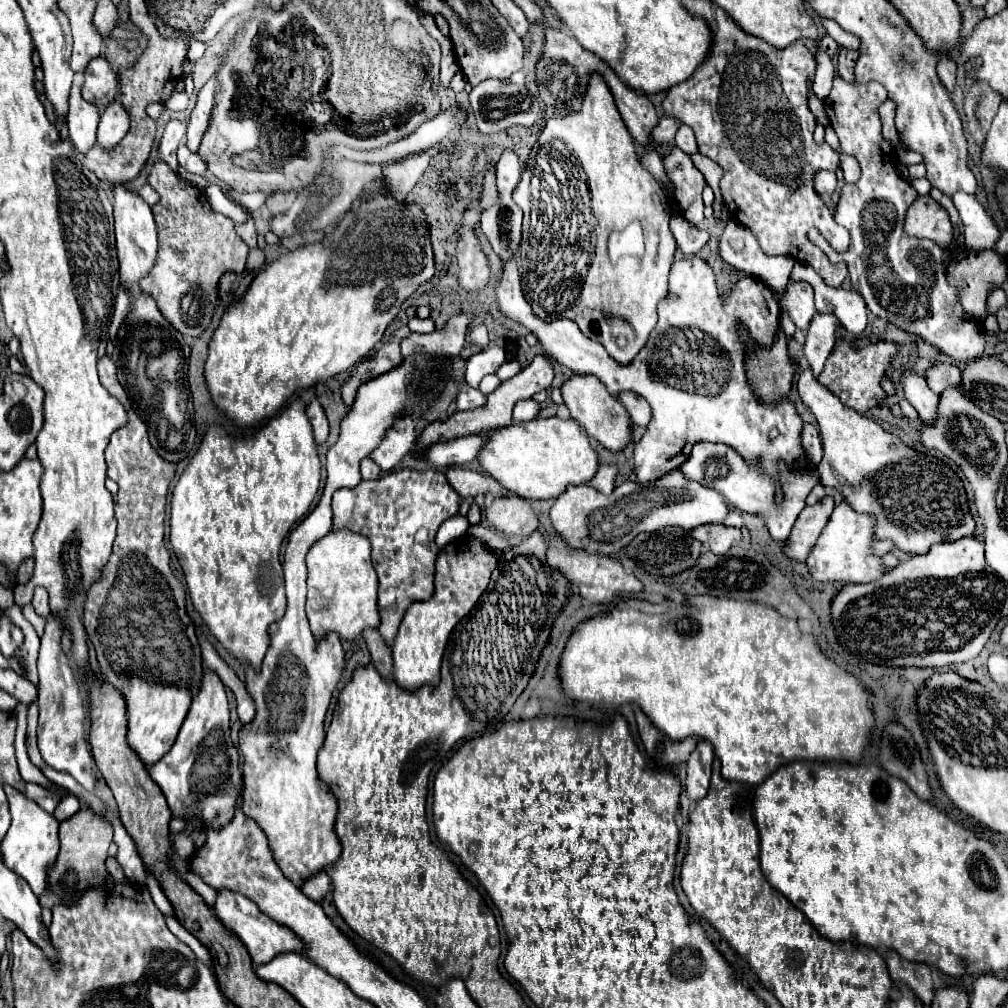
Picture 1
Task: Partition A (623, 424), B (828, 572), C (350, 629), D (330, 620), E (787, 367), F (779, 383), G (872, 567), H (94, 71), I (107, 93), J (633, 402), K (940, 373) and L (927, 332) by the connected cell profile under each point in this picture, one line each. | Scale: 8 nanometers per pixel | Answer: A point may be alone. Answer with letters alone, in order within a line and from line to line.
A
B G
C D
E F
H I
J
K
L

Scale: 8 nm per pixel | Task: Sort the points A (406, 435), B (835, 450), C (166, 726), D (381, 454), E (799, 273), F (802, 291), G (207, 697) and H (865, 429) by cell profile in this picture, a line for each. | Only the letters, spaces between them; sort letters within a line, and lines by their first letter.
A D
B H
C
E
F
G

